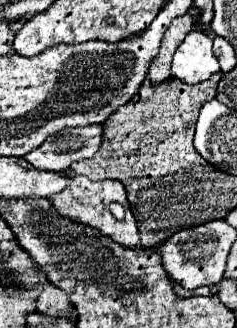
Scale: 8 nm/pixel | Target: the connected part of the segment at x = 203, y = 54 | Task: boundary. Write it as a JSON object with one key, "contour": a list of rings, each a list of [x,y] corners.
{"contour":[[[190,31],[172,59],[172,77],[182,83],[200,83],[220,73],[220,65],[212,53],[212,39],[206,31]]]}

